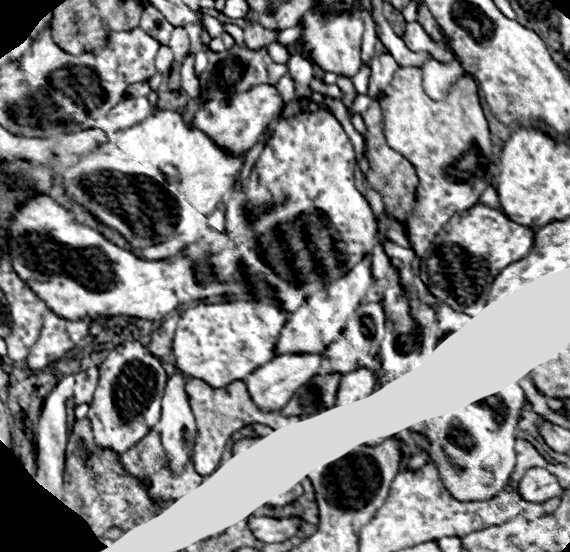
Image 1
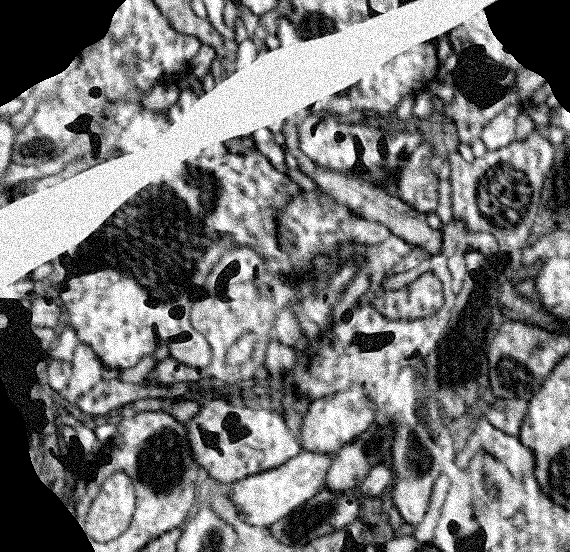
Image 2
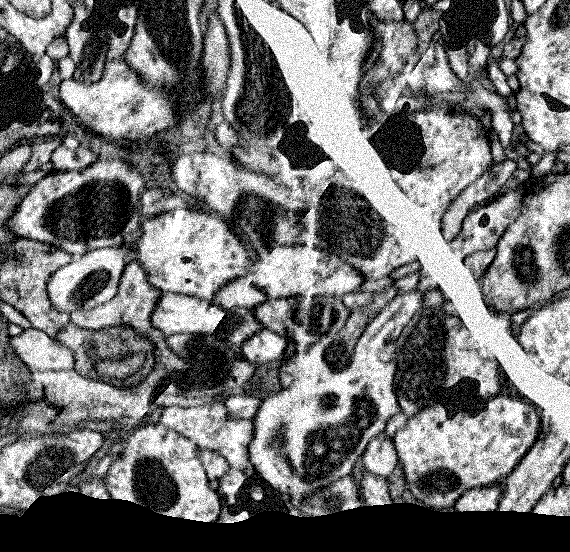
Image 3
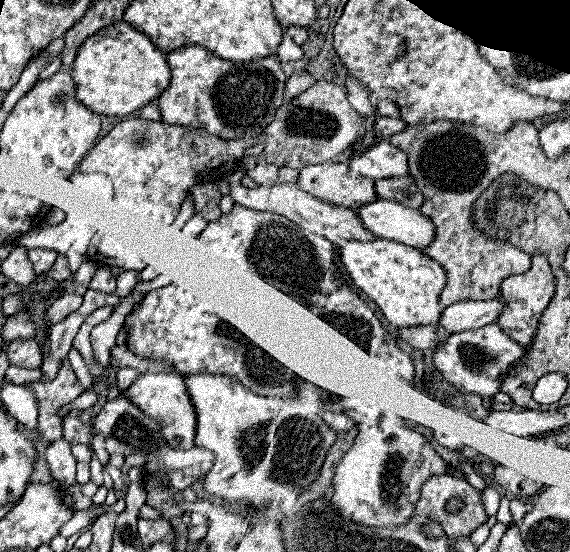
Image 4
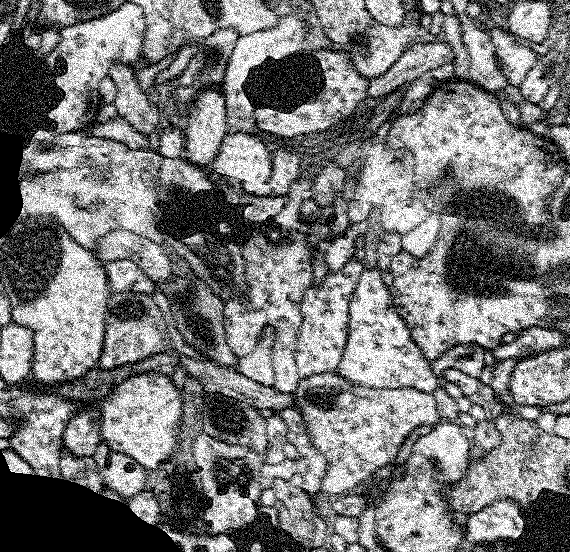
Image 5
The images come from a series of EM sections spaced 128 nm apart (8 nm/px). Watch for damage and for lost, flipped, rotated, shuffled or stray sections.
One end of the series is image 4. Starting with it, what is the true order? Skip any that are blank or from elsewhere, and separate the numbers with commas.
4, 1, 3, 2, 5

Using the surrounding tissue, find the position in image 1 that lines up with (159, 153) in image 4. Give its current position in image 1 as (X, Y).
(449, 173)

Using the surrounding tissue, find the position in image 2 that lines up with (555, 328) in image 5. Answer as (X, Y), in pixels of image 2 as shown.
(135, 80)

